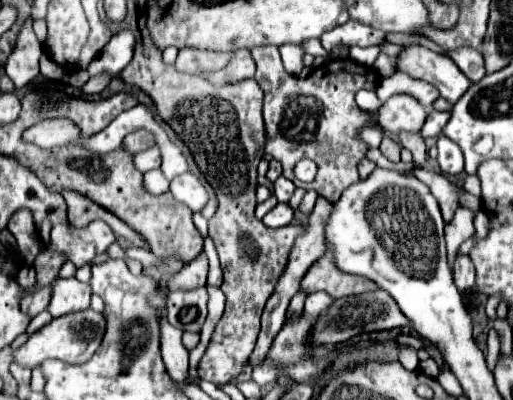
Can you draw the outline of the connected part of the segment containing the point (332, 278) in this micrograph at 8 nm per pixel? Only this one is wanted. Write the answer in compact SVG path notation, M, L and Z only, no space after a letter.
M326 251L324 257L320 257L304 275L300 289L306 293L326 291L332 299L348 297L348 295L360 295L366 291L374 291L378 285L368 281L366 277L348 275L336 269L332 261L332 251Z

